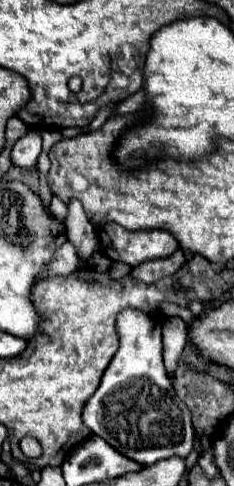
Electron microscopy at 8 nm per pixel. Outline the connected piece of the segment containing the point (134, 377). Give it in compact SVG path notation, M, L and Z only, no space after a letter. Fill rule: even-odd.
M126 309L116 319L120 347L102 375L96 393L82 409L82 421L90 431L110 443L122 455L140 465L152 465L174 455L186 457L194 449L194 425L190 409L176 395L162 363L162 323L144 311Z

